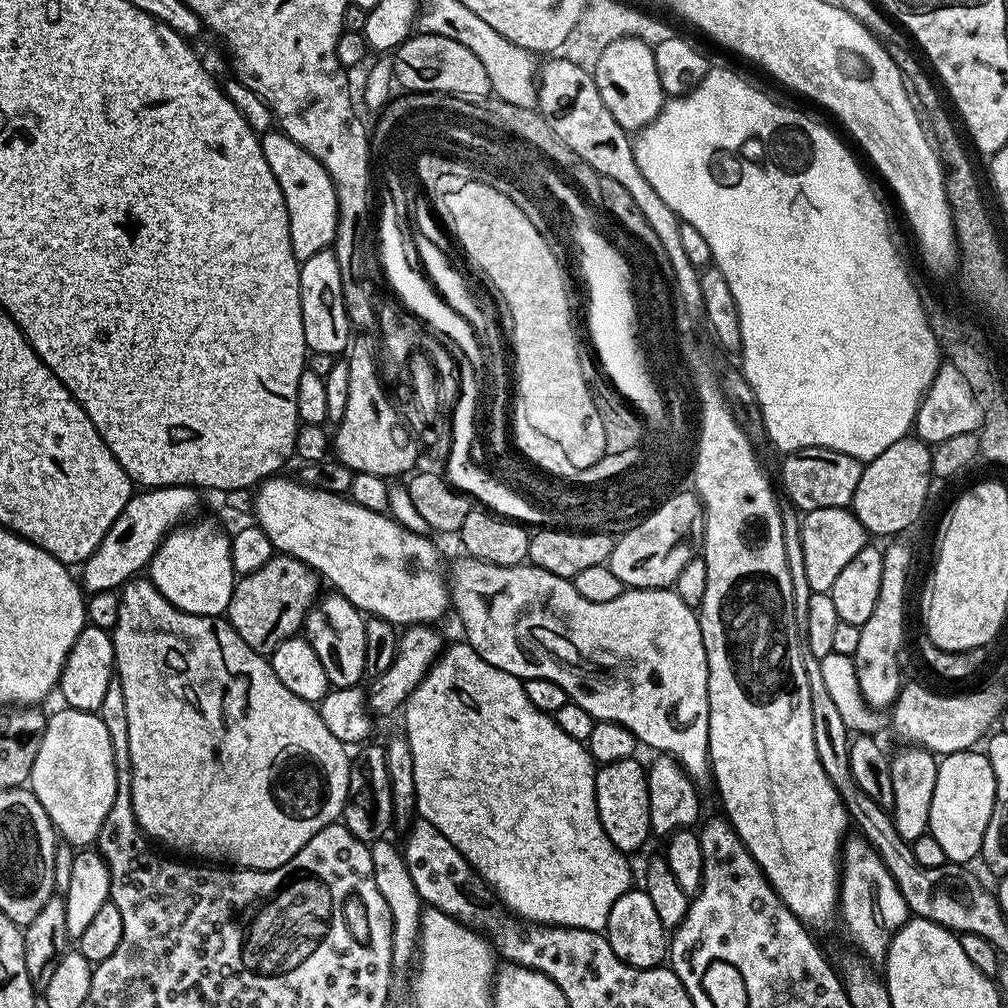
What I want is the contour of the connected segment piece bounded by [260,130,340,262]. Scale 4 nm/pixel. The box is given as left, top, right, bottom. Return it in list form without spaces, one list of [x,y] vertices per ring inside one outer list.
[[[279,130],[263,133],[260,136],[260,145],[284,195],[290,218],[290,246],[297,260],[302,262],[314,254],[331,249],[336,239],[340,215],[336,187],[330,174],[326,174],[322,162],[318,162],[318,158],[302,150],[298,142],[294,142]]]

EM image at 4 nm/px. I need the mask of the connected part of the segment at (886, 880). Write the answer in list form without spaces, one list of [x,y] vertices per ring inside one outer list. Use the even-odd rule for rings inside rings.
[[[863,838],[845,839],[842,845],[838,916],[841,921],[844,919],[848,927],[849,938],[860,947],[859,955],[869,962],[880,962],[887,957],[894,934],[910,918],[902,891],[895,884],[882,858]]]

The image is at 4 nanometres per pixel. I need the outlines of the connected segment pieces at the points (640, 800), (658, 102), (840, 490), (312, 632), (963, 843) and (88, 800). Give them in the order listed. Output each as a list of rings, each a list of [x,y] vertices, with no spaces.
[[[639,759],[619,760],[613,764],[602,764],[596,770],[596,809],[602,822],[602,830],[606,830],[606,838],[614,842],[619,852],[633,854],[650,840],[650,802],[648,801],[648,777],[645,765],[639,764]]]
[[[620,36],[602,50],[595,79],[602,101],[618,126],[629,134],[639,133],[640,129],[645,128],[666,103],[662,82],[658,82],[654,48],[636,36]]]
[[[803,448],[787,453],[781,460],[784,461],[780,464],[780,484],[792,499],[791,507],[801,513],[849,507],[864,469],[864,464],[858,458],[829,448]]]
[[[331,594],[332,596],[324,596],[321,595],[319,599],[317,599],[316,603],[312,605],[311,608],[308,610],[308,616],[304,620],[304,627],[302,629],[303,635],[306,637],[308,641],[308,645],[314,649],[314,651],[318,654],[318,658],[322,662],[322,666],[326,670],[326,674],[328,675],[328,682],[329,685],[333,689],[338,688],[355,688],[357,685],[359,685],[361,682],[360,679],[365,679],[366,673],[364,671],[364,667],[366,666],[366,630],[364,629],[364,621],[365,617],[362,615],[360,609],[355,608],[345,596],[341,596],[339,594]]]
[[[969,750],[945,755],[939,761],[934,782],[934,798],[930,802],[928,832],[942,845],[946,858],[954,865],[968,866],[981,855],[984,831],[990,822],[996,797],[996,779],[987,755]]]
[[[67,706],[61,709],[61,712],[47,717],[37,757],[34,758],[30,791],[38,798],[38,802],[42,802],[42,810],[46,810],[50,822],[63,839],[65,836],[70,843],[80,844],[76,846],[92,846],[97,843],[102,822],[106,814],[110,814],[110,806],[116,797],[116,763],[110,730],[106,730],[103,715]]]

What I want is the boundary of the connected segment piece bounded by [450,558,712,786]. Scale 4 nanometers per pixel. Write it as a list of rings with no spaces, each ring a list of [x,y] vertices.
[[[464,558],[464,561],[457,566],[453,572],[450,572],[450,604],[456,612],[460,615],[460,620],[464,623],[464,632],[466,635],[466,643],[471,646],[474,651],[481,656],[486,662],[490,662],[490,666],[498,666],[498,670],[506,670],[506,674],[514,674],[519,680],[533,680],[534,678],[546,678],[550,682],[556,683],[558,686],[562,686],[562,690],[568,695],[571,703],[578,705],[582,710],[586,710],[586,714],[590,714],[592,719],[606,720],[608,722],[614,722],[620,724],[626,730],[633,732],[637,738],[637,741],[641,745],[644,744],[648,748],[653,748],[656,752],[665,752],[665,757],[671,758],[673,761],[678,762],[684,767],[684,773],[692,778],[698,786],[705,786],[704,784],[711,783],[710,773],[710,761],[708,759],[708,663],[706,662],[706,646],[702,642],[702,630],[700,629],[699,615],[690,606],[686,606],[682,598],[672,588],[630,588],[624,591],[624,593],[618,598],[614,598],[614,602],[590,602],[586,598],[582,598],[582,594],[578,594],[575,583],[567,576],[559,576],[558,574],[550,574],[550,570],[542,570],[537,564],[531,562],[525,562],[522,564],[511,564],[510,566],[502,566],[501,564],[488,564],[485,560],[474,560],[471,558]]]

